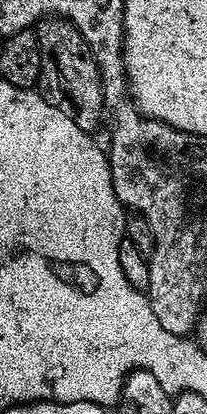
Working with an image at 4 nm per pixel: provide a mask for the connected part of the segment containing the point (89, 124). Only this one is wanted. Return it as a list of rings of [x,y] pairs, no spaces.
[[[51,17],[42,20],[37,24],[36,34],[38,36],[38,48],[40,49],[40,61],[42,62],[42,74],[38,77],[36,90],[39,95],[48,101],[55,109],[60,109],[64,117],[69,117],[73,124],[78,125],[80,129],[91,133],[97,132],[98,122],[104,119],[104,104],[102,102],[102,78],[98,76],[98,66],[76,25],[72,25],[68,19],[59,19]]]

